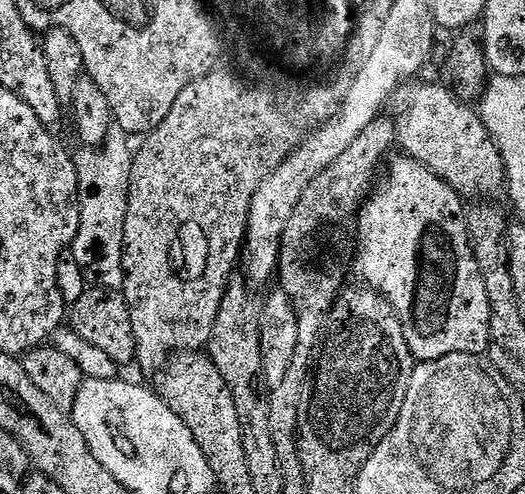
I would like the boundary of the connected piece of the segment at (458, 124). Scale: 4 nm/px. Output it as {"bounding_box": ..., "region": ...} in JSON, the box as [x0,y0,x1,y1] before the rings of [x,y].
{"bounding_box":[397,84,507,199],"region":[[[446,84],[414,85],[407,87],[412,89],[402,90],[407,110],[397,117],[397,141],[400,146],[403,144],[402,152],[429,167],[429,171],[438,173],[439,178],[464,199],[491,199],[494,193],[502,194],[507,183],[506,168],[483,118],[470,104],[460,101]]]}

